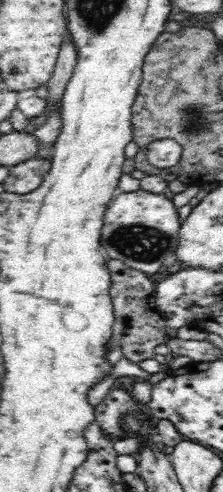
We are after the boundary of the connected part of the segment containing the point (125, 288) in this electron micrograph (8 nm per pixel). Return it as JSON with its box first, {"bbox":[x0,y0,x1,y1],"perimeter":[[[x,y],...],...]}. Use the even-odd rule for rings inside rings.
{"bbox":[108,258,172,363],"perimeter":[[[115,258],[108,261],[108,268],[111,274],[110,295],[115,315],[113,335],[109,340],[110,349],[118,345],[123,347],[123,357],[136,363],[153,358],[155,348],[166,344],[172,333],[172,329],[165,326],[164,313],[157,308],[153,282],[147,278],[145,273],[130,268]]]}

